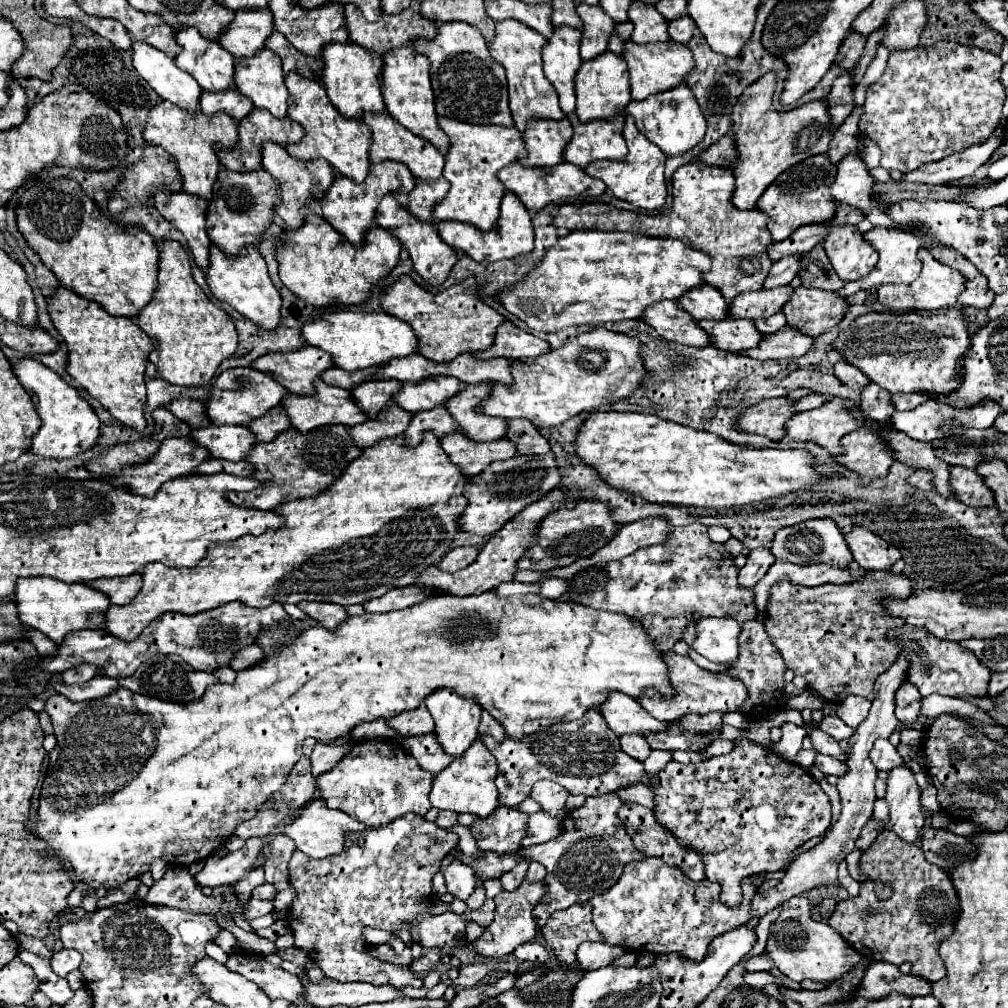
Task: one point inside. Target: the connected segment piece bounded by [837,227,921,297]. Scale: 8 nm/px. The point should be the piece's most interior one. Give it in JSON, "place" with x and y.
{"place":[898,263]}

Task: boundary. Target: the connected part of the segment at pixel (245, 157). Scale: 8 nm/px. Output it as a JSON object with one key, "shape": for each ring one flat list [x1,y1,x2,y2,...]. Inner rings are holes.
{"shape":[[253,109,251,115,247,115,241,123,239,123,239,143,229,151,229,149,221,149,221,145,217,145,217,155,219,155,219,161,225,169,229,171,255,171,261,167,261,159,263,159,263,145,267,141,271,143,277,143,281,147,287,147,291,143,299,143,301,139,305,137,305,129,297,123,297,121,291,121,289,117,285,119,277,119,273,117,269,111,261,111,261,109]]}

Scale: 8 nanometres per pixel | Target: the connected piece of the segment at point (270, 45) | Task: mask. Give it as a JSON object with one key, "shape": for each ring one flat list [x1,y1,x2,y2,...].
{"shape":[[273,33,273,37,269,37,269,41,265,41,265,47,267,49,271,49,271,51,275,51,277,55,281,55,281,59,293,49,293,45,281,35,281,33]]}

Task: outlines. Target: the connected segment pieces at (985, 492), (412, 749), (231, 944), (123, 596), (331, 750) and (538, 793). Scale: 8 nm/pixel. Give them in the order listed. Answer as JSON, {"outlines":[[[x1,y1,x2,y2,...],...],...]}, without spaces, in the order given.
{"outlines":[[[951,467,951,487,955,491,955,497,971,507,993,507,995,495,987,487,985,479,971,469,965,467]],[[435,733,407,737,403,747,407,753,413,753,413,757,419,761,419,765,423,769,429,769,429,773,433,773,433,775,437,775,451,761,455,761,455,757,443,753,443,747,437,743]],[[225,931,225,933,221,933,221,937,217,937,217,945,219,945,225,953,229,953,231,949,237,949,237,947,239,947,239,941,233,937,233,933]],[[127,575,127,577,111,577,111,579,95,579,89,581,89,587,105,593,111,603,115,605,129,605,133,597,139,593,143,585,141,575]],[[317,743,313,753,311,753,311,773,313,777,319,777,321,773,329,771,337,761,341,761,341,757,345,753,349,753,349,745,341,745,341,747,333,747,327,743]],[[537,781,531,789,531,797,537,799,537,803,549,813,549,815,557,815,563,807,565,807,565,801,569,797,569,791,565,787,561,787,559,783,555,781]]]}

